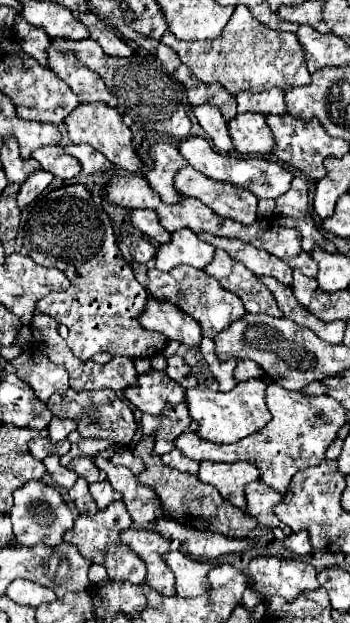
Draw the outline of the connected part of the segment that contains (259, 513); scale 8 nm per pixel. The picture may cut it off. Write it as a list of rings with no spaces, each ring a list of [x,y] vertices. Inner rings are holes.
[[[254,481],[246,485],[246,499],[248,499],[248,515],[256,517],[264,527],[286,527],[276,515],[274,515],[274,507],[284,499],[282,493],[274,491],[272,487],[264,485],[262,481]]]

